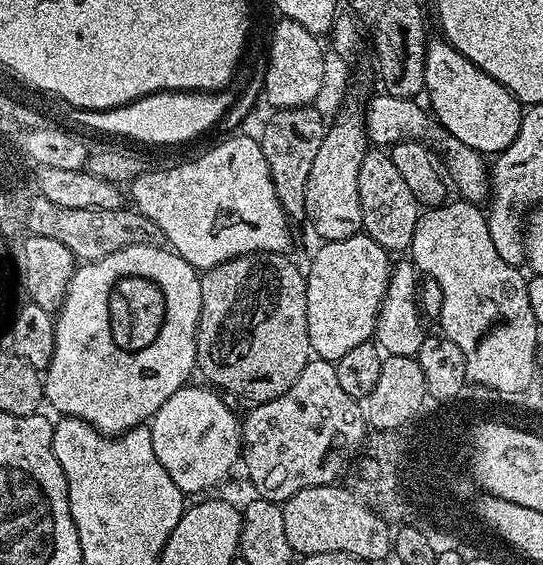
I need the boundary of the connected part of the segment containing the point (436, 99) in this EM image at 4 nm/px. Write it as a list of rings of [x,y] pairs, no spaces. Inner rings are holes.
[[[431,40],[424,62],[425,97],[431,101],[430,113],[454,138],[484,156],[497,156],[513,140],[521,128],[524,103],[518,102],[500,82],[493,80],[477,64],[470,62],[448,42]]]

